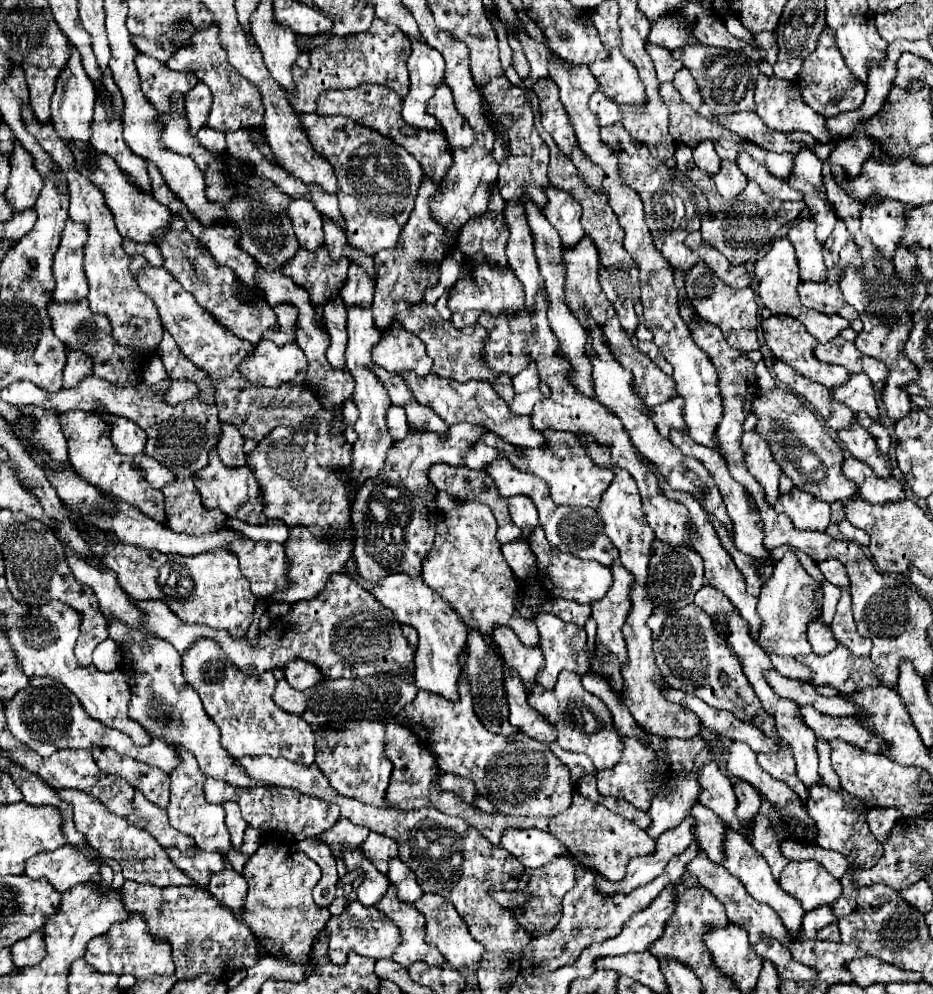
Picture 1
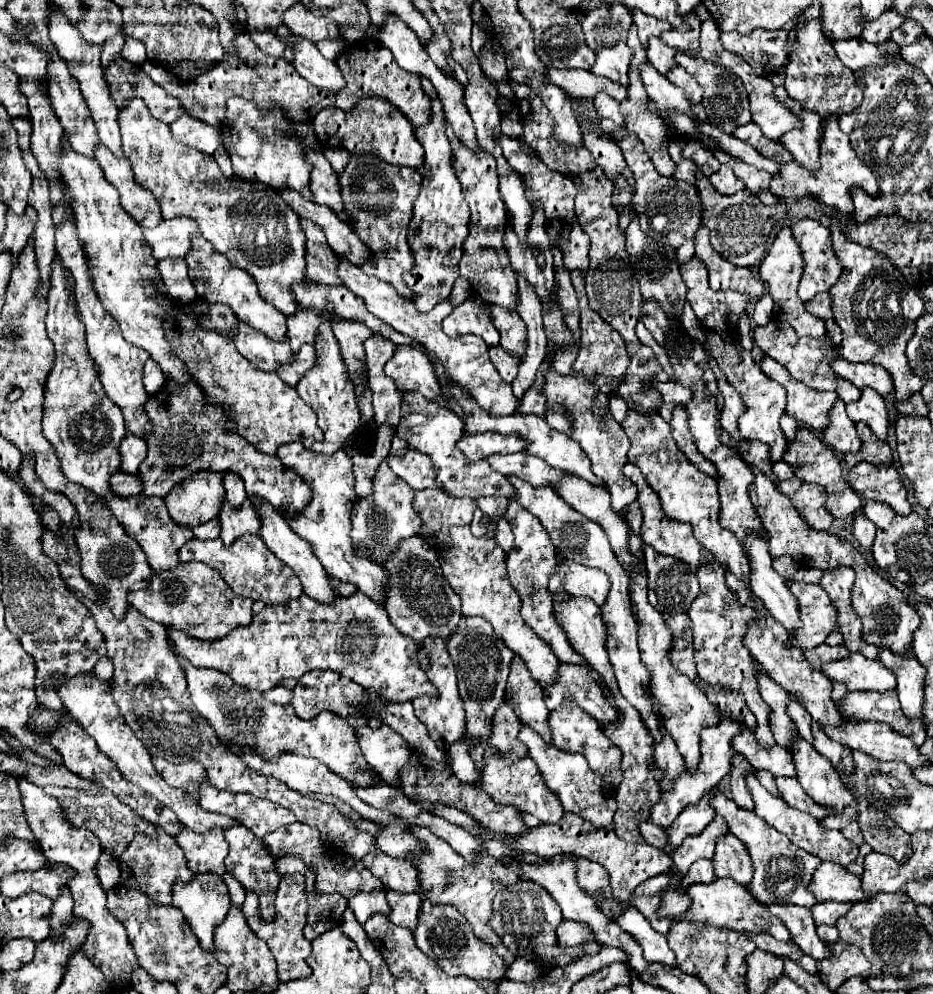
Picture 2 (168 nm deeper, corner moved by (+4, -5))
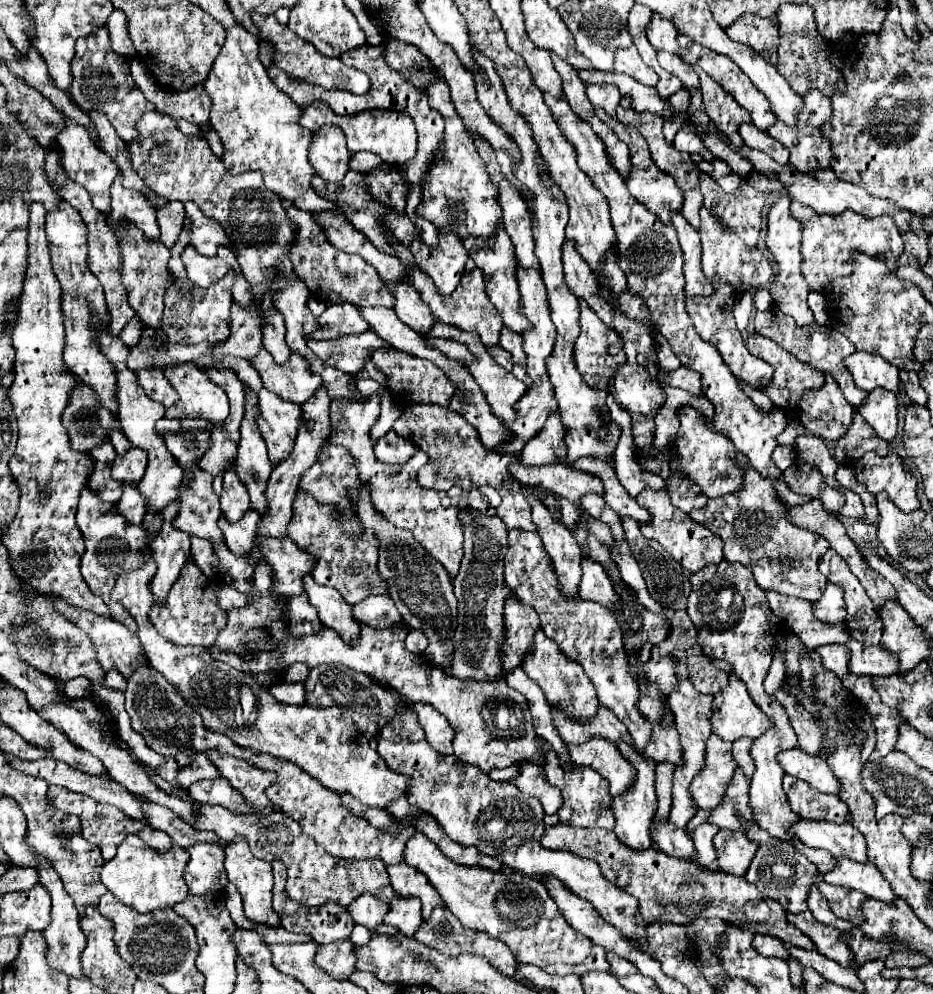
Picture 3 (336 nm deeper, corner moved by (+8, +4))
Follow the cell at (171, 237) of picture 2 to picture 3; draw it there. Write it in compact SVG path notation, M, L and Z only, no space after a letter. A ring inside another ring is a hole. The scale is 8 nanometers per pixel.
M186 202L184 218L190 220L190 224L184 226L184 230L190 236L190 246L194 246L200 254L212 256L216 252L216 246L220 246L220 244L228 246L230 244L222 226L216 224L216 220L206 218L194 202Z

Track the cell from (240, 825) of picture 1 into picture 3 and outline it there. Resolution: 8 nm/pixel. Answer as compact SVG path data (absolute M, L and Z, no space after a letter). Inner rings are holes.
M236 836L236 840L226 844L226 858L224 858L224 868L228 872L230 882L238 888L238 892L242 894L244 900L244 912L250 920L260 922L260 924L268 924L268 926L278 926L280 918L272 908L272 868L268 862L258 860L252 856L248 842L244 840L244 836Z

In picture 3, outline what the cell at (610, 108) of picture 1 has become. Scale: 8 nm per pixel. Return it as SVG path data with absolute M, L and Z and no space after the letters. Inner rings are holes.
M590 84L586 88L586 94L596 108L604 108L612 118L616 118L616 108L622 96L614 84Z

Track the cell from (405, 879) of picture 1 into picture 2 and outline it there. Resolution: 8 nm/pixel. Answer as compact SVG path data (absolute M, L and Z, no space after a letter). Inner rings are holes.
M388 889L386 901L392 907L392 913L388 915L390 923L398 927L406 927L410 931L418 927L418 913L420 913L422 901L420 897L416 897L416 893L392 893Z

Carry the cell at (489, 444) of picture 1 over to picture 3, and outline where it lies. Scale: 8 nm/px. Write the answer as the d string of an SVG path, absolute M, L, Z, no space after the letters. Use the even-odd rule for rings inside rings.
M516 456L516 460L509 465L509 470L518 482L530 484L530 486L538 484L540 488L556 492L572 502L578 502L580 496L584 496L586 492L602 494L602 484L600 480L596 480L596 476L562 466L562 464L532 468L532 466L520 464L520 456Z

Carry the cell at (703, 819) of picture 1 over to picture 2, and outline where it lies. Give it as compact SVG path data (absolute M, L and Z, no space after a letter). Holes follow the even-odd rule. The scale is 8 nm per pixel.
M732 833L720 837L716 843L716 853L714 853L714 869L716 877L730 877L740 885L750 885L754 869L752 869L752 859L748 855L746 845L734 837Z

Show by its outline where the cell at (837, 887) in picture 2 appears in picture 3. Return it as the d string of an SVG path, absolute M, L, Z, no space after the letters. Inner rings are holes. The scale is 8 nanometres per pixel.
M838 856L836 868L832 872L826 872L824 880L828 884L836 884L836 886L844 886L844 888L864 892L866 896L876 898L876 900L886 900L886 902L890 900L892 902L892 900L898 898L892 892L886 878L882 876L882 872L870 862L860 864L860 862L848 860L844 856Z

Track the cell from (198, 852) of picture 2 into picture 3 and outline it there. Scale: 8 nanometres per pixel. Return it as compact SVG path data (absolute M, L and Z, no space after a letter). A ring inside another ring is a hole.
M198 842L188 848L190 860L184 870L184 880L190 894L202 894L210 888L222 890L228 886L228 876L224 872L224 848L216 842Z

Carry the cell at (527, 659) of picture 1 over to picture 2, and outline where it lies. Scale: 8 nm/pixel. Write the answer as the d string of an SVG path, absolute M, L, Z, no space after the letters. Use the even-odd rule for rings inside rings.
M516 657L516 661L512 663L512 669L510 669L510 675L508 675L506 701L508 701L508 705L512 705L512 709L516 709L516 713L520 713L522 721L528 727L532 727L536 733L540 733L540 737L547 744L553 744L552 731L548 725L550 711L542 697L544 697L544 693L542 693L540 685L536 685L536 681L532 681L524 661L520 661L520 657Z

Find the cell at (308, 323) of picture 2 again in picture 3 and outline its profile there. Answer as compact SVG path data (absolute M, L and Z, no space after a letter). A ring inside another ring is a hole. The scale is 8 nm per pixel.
M332 304L318 318L320 328L312 332L314 340L334 340L346 334L360 334L368 330L368 322L360 316L354 304Z

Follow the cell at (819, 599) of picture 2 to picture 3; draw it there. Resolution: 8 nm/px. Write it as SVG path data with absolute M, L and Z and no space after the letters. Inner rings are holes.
M828 584L824 596L814 602L814 616L824 620L824 624L840 624L846 618L846 604L842 598L842 588Z

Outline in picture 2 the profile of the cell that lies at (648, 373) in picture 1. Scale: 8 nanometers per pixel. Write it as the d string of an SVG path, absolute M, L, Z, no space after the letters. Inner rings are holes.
M676 381L654 383L654 385L656 385L656 389L660 389L664 403L682 403L682 405L688 405L692 401L692 391L682 387L682 385L678 385Z

